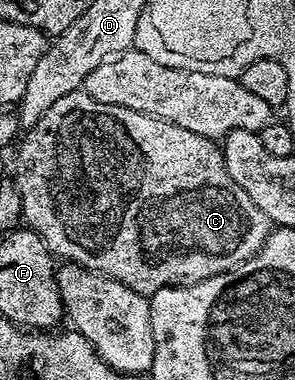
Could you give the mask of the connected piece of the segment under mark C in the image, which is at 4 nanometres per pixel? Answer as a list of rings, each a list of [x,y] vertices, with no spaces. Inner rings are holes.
[[[79,90],[48,106],[40,122],[35,124],[32,130],[27,131],[25,136],[26,148],[18,152],[22,173],[16,176],[16,183],[22,195],[23,221],[33,232],[40,234],[48,250],[59,261],[79,264],[88,270],[104,274],[147,298],[161,288],[174,288],[178,284],[195,284],[204,278],[231,272],[232,269],[240,267],[244,261],[251,260],[262,249],[271,234],[272,225],[264,210],[260,210],[260,206],[256,206],[256,202],[252,202],[252,198],[248,198],[248,194],[244,194],[244,190],[236,186],[236,182],[232,182],[232,174],[228,174],[221,147],[207,136],[192,134],[192,130],[184,130],[184,126],[176,126],[167,120],[140,114],[124,106],[96,102],[96,98],[89,96],[85,90]]]

